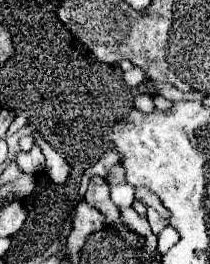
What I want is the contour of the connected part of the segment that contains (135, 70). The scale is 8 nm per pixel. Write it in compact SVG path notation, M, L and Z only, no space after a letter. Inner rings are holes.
M132 67L130 71L124 73L124 81L126 81L128 87L138 87L144 79L146 79L146 73L144 73L144 69L140 69L140 67Z

